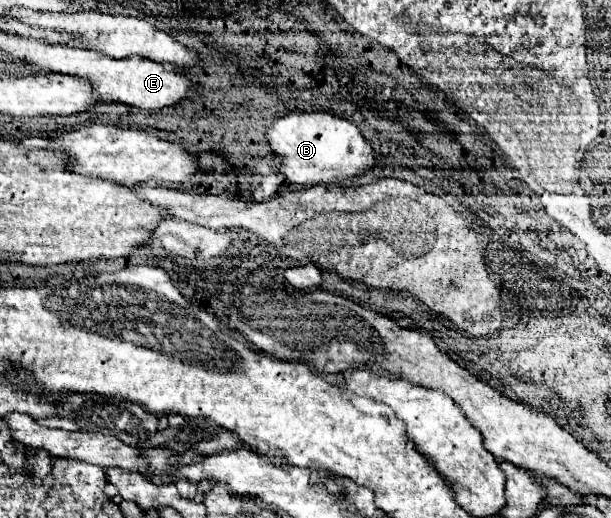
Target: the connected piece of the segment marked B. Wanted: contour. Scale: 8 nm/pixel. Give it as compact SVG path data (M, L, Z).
M287 113L277 117L265 133L265 141L275 155L283 161L279 163L279 173L283 173L291 183L297 185L319 185L319 183L343 183L355 179L377 167L371 143L361 135L359 127L347 119L329 113Z

